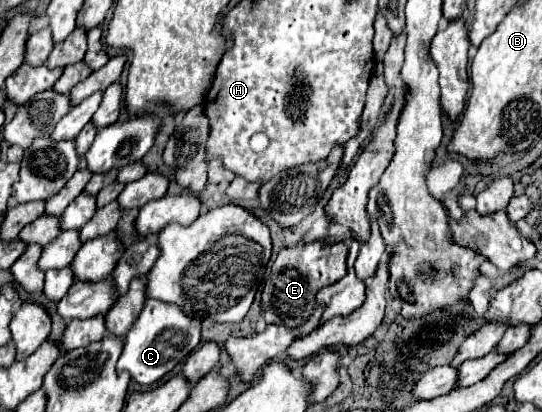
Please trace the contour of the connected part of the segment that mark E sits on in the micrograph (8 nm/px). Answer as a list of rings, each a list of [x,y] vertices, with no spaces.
[[[317,239],[311,243],[301,243],[297,247],[281,249],[261,291],[261,307],[265,321],[285,327],[303,325],[315,309],[317,291],[325,285],[339,281],[347,273],[347,253],[347,243],[329,243],[327,239]]]

